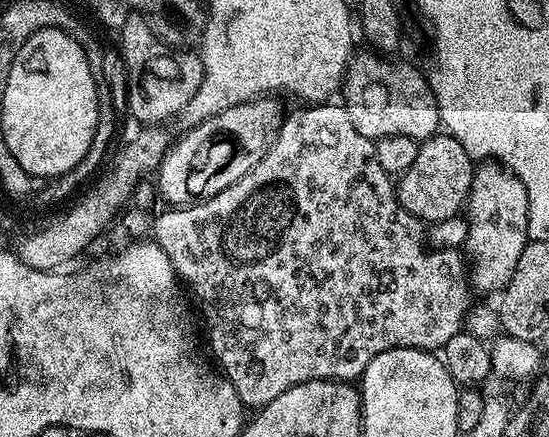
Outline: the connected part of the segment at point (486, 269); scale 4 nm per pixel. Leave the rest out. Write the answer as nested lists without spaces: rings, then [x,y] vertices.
[[[488,161],[475,170],[466,206],[467,235],[464,244],[470,260],[468,271],[471,286],[478,292],[501,292],[511,280],[526,244],[529,243],[527,229],[530,202],[527,189],[514,172],[502,164]]]

